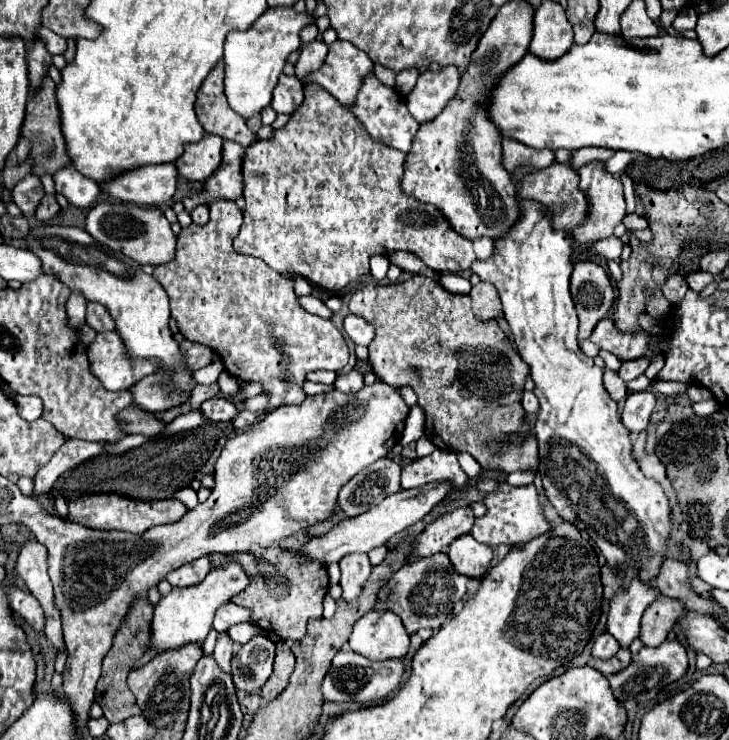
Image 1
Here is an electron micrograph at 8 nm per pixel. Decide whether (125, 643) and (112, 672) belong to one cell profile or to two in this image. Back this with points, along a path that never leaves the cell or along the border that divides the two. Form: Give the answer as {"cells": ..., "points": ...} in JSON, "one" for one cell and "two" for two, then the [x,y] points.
{"cells":"one","points":[[115,658]]}

